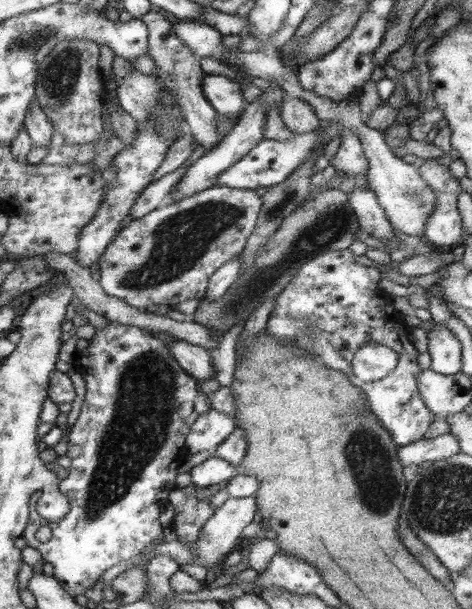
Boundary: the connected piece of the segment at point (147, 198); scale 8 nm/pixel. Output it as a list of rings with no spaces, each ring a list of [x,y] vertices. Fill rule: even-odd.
[[[194,159],[188,163],[184,163],[184,167],[180,166],[176,171],[172,171],[161,177],[158,181],[148,185],[143,193],[139,195],[139,199],[135,205],[131,207],[130,215],[136,219],[144,218],[146,214],[158,207],[164,207],[171,203],[171,192],[180,178],[185,174],[184,171],[194,163]]]

